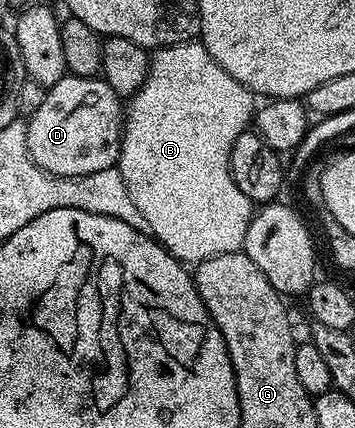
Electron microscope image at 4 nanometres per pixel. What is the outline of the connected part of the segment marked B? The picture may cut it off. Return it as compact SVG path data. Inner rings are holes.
M200 40L191 42L177 42L174 46L162 46L152 51L149 60L149 69L145 71L145 76L141 80L141 86L128 99L123 110L123 133L121 135L121 151L117 157L116 170L123 176L123 184L127 184L127 193L131 195L131 200L135 203L135 208L139 208L139 213L143 215L143 220L147 220L147 231L152 237L164 246L165 251L174 254L182 264L196 264L214 258L220 254L236 254L245 245L247 228L255 213L255 204L239 188L233 179L233 173L229 167L229 157L231 148L235 140L243 131L250 129L255 118L255 95L253 91L247 89L231 72L219 68L219 64L207 52L207 48Z

